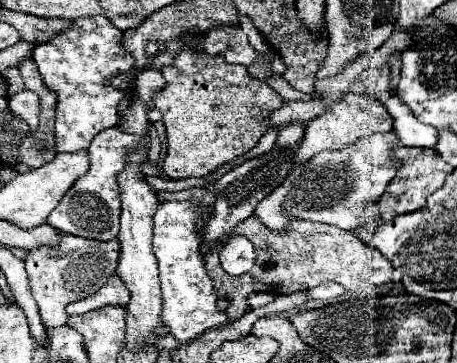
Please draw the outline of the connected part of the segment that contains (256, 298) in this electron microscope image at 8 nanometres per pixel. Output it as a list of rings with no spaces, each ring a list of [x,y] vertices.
[[[258,292],[258,294],[250,294],[248,296],[248,306],[250,308],[262,308],[268,306],[270,302],[274,302],[274,294],[266,294],[266,292]]]

